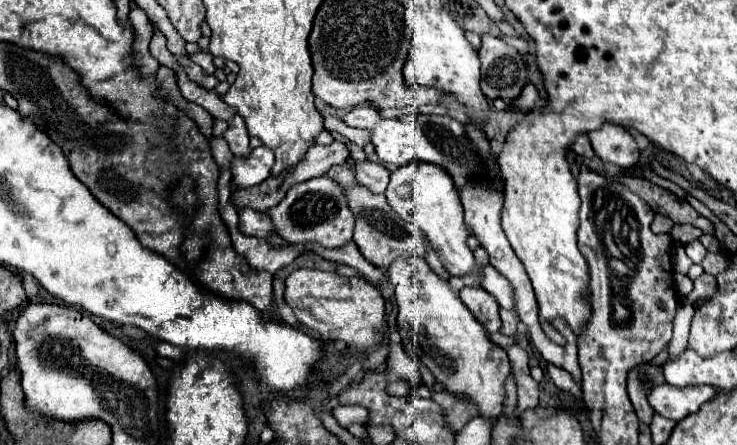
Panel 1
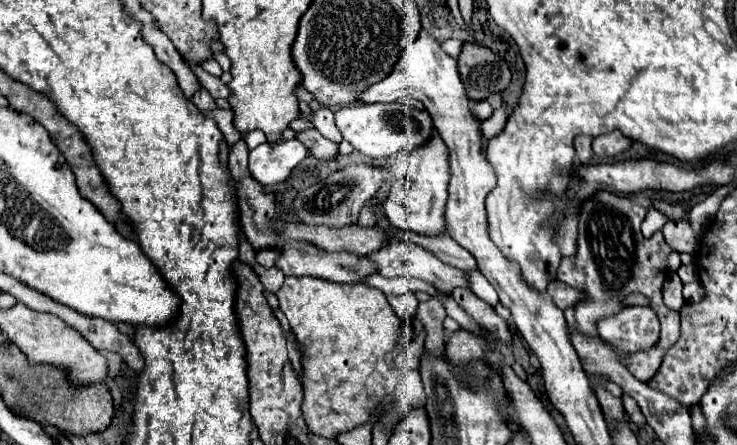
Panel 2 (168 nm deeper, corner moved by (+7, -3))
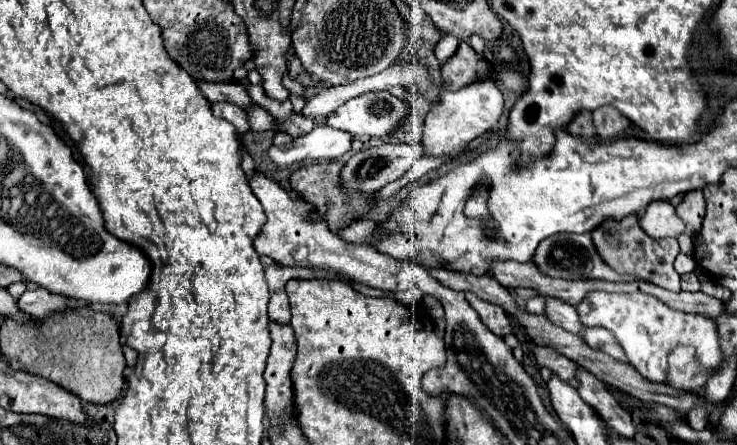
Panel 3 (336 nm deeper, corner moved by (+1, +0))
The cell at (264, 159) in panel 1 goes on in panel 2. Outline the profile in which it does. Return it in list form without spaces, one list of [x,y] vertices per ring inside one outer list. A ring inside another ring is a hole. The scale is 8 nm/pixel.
[[[281,140],[273,148],[265,142],[249,152],[249,172],[263,186],[277,184],[307,156],[309,152],[299,140]]]

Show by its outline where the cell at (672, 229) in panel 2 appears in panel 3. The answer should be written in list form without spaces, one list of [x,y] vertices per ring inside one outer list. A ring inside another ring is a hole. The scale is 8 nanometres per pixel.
[[[703,191],[687,193],[685,199],[677,205],[677,213],[685,221],[685,225],[687,225],[685,233],[689,237],[695,237],[695,233],[699,233],[699,225],[703,223],[703,213],[705,213]]]

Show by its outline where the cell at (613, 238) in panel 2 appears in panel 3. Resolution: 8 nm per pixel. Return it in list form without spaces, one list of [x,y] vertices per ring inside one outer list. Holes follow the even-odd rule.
[[[637,215],[623,217],[621,221],[605,221],[603,225],[599,225],[599,229],[591,231],[591,237],[603,261],[607,261],[607,265],[611,265],[611,269],[615,269],[617,273],[635,275],[669,291],[681,291],[679,273],[673,269],[673,261],[679,255],[677,239],[655,241],[647,237],[647,233],[643,233],[643,229],[637,223]]]

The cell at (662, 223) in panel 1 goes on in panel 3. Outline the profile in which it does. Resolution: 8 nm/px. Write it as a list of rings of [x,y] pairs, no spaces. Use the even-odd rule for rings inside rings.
[[[651,201],[645,213],[639,215],[639,225],[655,241],[679,237],[685,231],[683,221],[677,217],[675,207],[669,201]]]

